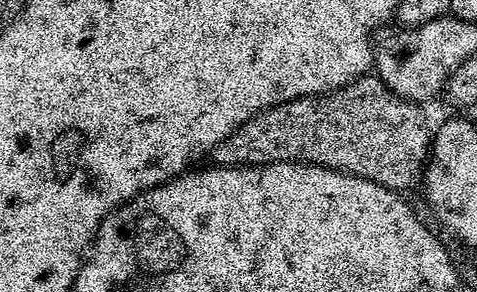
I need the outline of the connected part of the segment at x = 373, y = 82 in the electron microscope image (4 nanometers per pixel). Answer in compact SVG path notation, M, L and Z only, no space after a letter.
M366 76L342 90L315 98L300 98L285 102L257 114L243 124L223 144L219 144L211 155L212 161L221 168L252 168L274 166L280 162L299 162L307 166L322 166L338 170L340 174L351 174L368 182L377 182L394 192L406 192L422 181L431 157L431 130L420 105L401 98L380 77Z

